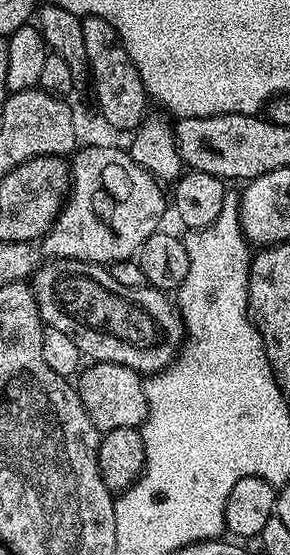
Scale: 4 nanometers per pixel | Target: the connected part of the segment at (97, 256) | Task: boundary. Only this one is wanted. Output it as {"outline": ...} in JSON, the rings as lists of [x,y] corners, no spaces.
{"outline":[[[96,144],[93,148],[81,147],[75,153],[74,159],[71,161],[70,167],[72,169],[72,186],[68,193],[68,199],[64,202],[64,209],[60,211],[60,217],[52,223],[52,229],[48,231],[45,236],[39,241],[38,247],[44,258],[51,258],[53,260],[85,260],[91,264],[102,264],[111,266],[118,263],[120,260],[133,259],[139,253],[142,242],[146,242],[146,238],[150,238],[150,234],[154,234],[161,227],[160,219],[164,216],[164,192],[161,181],[157,180],[142,166],[138,166],[133,162],[131,156],[123,147],[121,148],[107,148],[104,144]]]}

